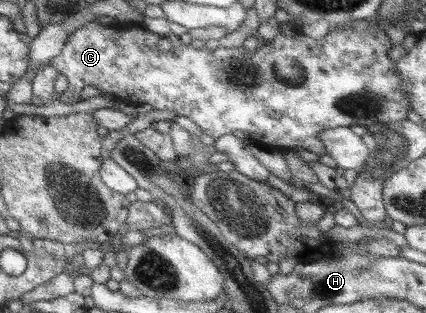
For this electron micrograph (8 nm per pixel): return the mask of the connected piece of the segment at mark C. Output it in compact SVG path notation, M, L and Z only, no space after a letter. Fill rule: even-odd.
M94 21L85 27L80 27L66 43L65 49L57 56L50 65L57 66L69 79L68 89L60 96L60 99L67 104L79 103L83 101L83 91L87 87L95 87L106 93L111 93L115 97L123 97L125 103L129 105L139 105L149 103L153 109L167 109L175 111L177 116L189 117L191 121L195 122L200 127L203 134L211 136L216 139L225 134L233 134L235 131L242 131L248 133L251 143L259 145L263 148L272 149L272 147L284 147L286 151L293 150L294 147L301 147L313 153L322 156L325 155L324 146L320 141L320 133L325 129L333 129L335 127L353 127L362 126L366 129L376 124L389 124L406 121L410 106L410 99L406 94L406 89L402 86L402 77L396 72L395 61L387 56L392 43L390 42L387 34L379 28L379 26L372 21L350 22L346 27L341 29L331 29L330 32L321 40L314 40L306 36L303 32L297 38L286 36L279 33L273 41L267 41L265 45L258 47L255 51L250 51L242 47L234 47L229 49L227 47L219 46L215 50L209 50L206 47L202 49L195 49L189 45L185 36L176 35L173 32L167 35L160 36L154 32L150 32L147 28L140 26L131 29L115 29L112 25L103 25L99 21ZM159 39L167 39L171 42L172 49L169 51L159 50L157 42Z

